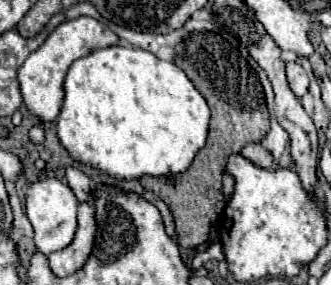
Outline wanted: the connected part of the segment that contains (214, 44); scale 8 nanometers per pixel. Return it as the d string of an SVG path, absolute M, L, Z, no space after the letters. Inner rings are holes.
M194 32L188 34L176 46L174 64L184 70L184 74L200 88L204 100L212 108L212 120L208 128L208 144L196 154L196 160L188 168L188 172L176 176L142 176L140 184L154 192L160 200L164 200L176 222L178 244L184 248L196 248L208 240L210 222L216 220L224 206L226 198L222 192L222 170L232 152L242 150L248 142L256 142L268 134L270 118L268 108L264 108L264 88L256 70L248 66L248 62L240 56L238 48L230 46L216 32ZM248 82L248 88L246 88ZM232 134L234 134L234 150L232 150Z

